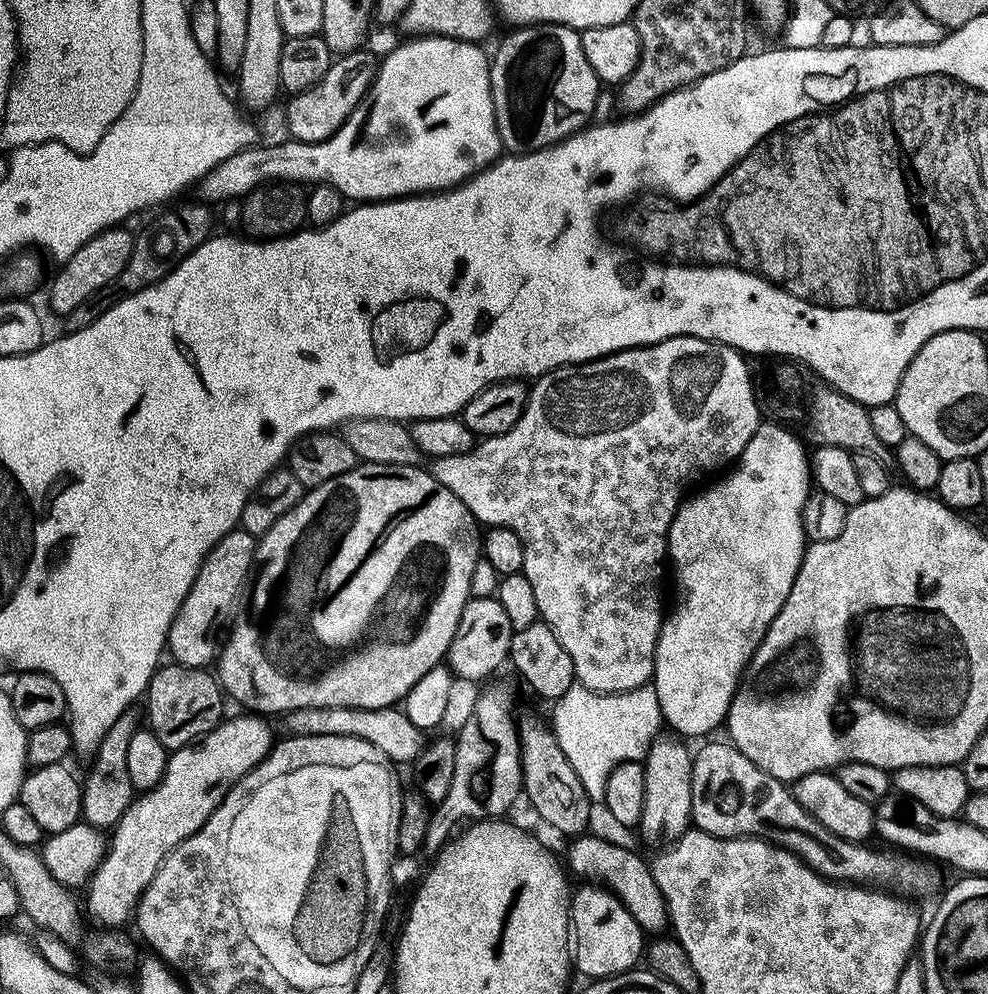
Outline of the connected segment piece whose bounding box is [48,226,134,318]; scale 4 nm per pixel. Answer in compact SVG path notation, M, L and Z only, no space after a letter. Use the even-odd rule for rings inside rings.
M117 226L107 228L105 232L99 232L94 238L90 238L70 258L59 265L56 277L52 280L52 285L48 288L48 304L60 315L66 318L74 311L81 302L86 302L98 290L102 290L122 270L126 270L126 262L130 262L132 253L133 233L127 232L127 227Z

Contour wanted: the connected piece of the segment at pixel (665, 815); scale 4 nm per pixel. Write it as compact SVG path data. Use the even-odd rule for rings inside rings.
M683 739L652 741L647 756L642 763L646 778L646 802L642 810L642 818L638 825L646 839L656 846L664 846L677 840L684 832L689 831L692 824L692 757L693 753Z

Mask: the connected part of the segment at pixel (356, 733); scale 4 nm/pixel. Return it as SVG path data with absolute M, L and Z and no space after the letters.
M396 706L391 708L299 708L293 712L283 713L282 720L284 720L284 728L286 730L284 732L289 737L338 734L341 738L351 738L361 745L378 746L378 750L382 750L382 754L386 754L388 759L397 765L404 764L407 760L408 763L415 761L426 743L425 733L421 729L416 728L413 722L410 722L407 714Z

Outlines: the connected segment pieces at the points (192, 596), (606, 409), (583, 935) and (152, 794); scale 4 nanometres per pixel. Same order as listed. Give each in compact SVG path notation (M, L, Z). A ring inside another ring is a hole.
M243 530L227 532L210 550L208 558L202 562L182 606L170 622L167 651L171 659L187 668L207 669L208 663L218 656L218 644L212 641L212 623L223 608L228 608L236 600L240 587L249 579L256 560L257 537Z
M675 336L657 344L646 344L643 348L623 348L621 352L612 352L599 360L587 360L584 364L566 364L553 372L545 372L533 383L536 385L531 385L528 401L518 422L514 422L506 434L481 439L466 454L431 461L433 478L442 482L446 490L458 494L460 501L481 525L509 528L518 534L524 551L523 573L538 601L539 619L552 627L554 638L562 642L562 650L566 650L574 662L576 680L591 692L629 692L653 679L656 643L666 615L664 568L666 572L668 531L672 519L676 517L676 510L689 491L687 488L698 483L707 472L719 473L739 460L744 447L762 423L758 392L755 387L752 389L752 376L743 359L747 360L737 349L729 348L726 344L717 344L714 340L703 340L697 336Z
M584 884L570 898L569 923L572 935L572 960L584 978L620 976L631 971L646 948L646 934L624 904L606 888Z
M244 714L248 716L236 716L231 720L231 718L225 719L223 722L219 724L217 728L213 730L213 732L208 732L204 736L200 737L199 741L193 743L191 746L186 748L178 748L175 749L169 755L168 765L166 766L166 770L162 774L162 778L160 779L159 784L156 785L155 788L150 788L144 791L141 791L139 795L135 797L132 801L132 805L126 810L126 814L122 814L122 818L117 822L115 828L111 829L110 839L106 844L106 851L104 853L104 857L102 858L102 862L100 865L96 867L95 872L92 874L92 879L88 881L86 885L86 891L88 891L88 908L86 904L86 912L93 916L94 919L97 920L97 925L103 926L108 930L116 930L121 926L124 926L124 923L131 921L133 919L134 913L136 911L136 904L140 900L141 894L146 890L146 886L150 886L150 882L154 878L154 874L156 871L162 866L162 862L167 858L170 853L172 853L177 846L179 846L183 840L186 838L190 838L196 831L207 822L211 816L217 815L220 803L224 800L224 795L227 794L228 791L231 790L232 787L235 786L236 783L239 782L240 779L243 778L247 772L252 772L256 767L263 765L268 758L268 753L271 751L274 745L274 737L272 738L272 728L267 724L265 717L260 714Z

